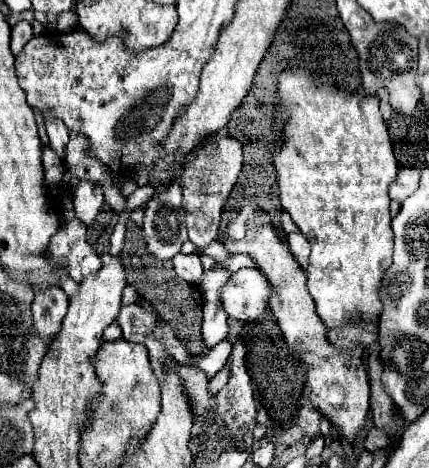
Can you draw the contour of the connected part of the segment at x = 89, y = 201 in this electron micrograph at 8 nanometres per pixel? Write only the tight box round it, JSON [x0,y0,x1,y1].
[74,181,104,225]

